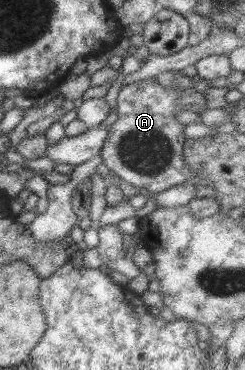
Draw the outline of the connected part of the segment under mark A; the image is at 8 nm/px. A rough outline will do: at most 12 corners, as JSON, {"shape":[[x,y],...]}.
{"shape":[[122,86],[99,153],[138,192],[187,178],[174,113],[206,111],[193,88]]}

